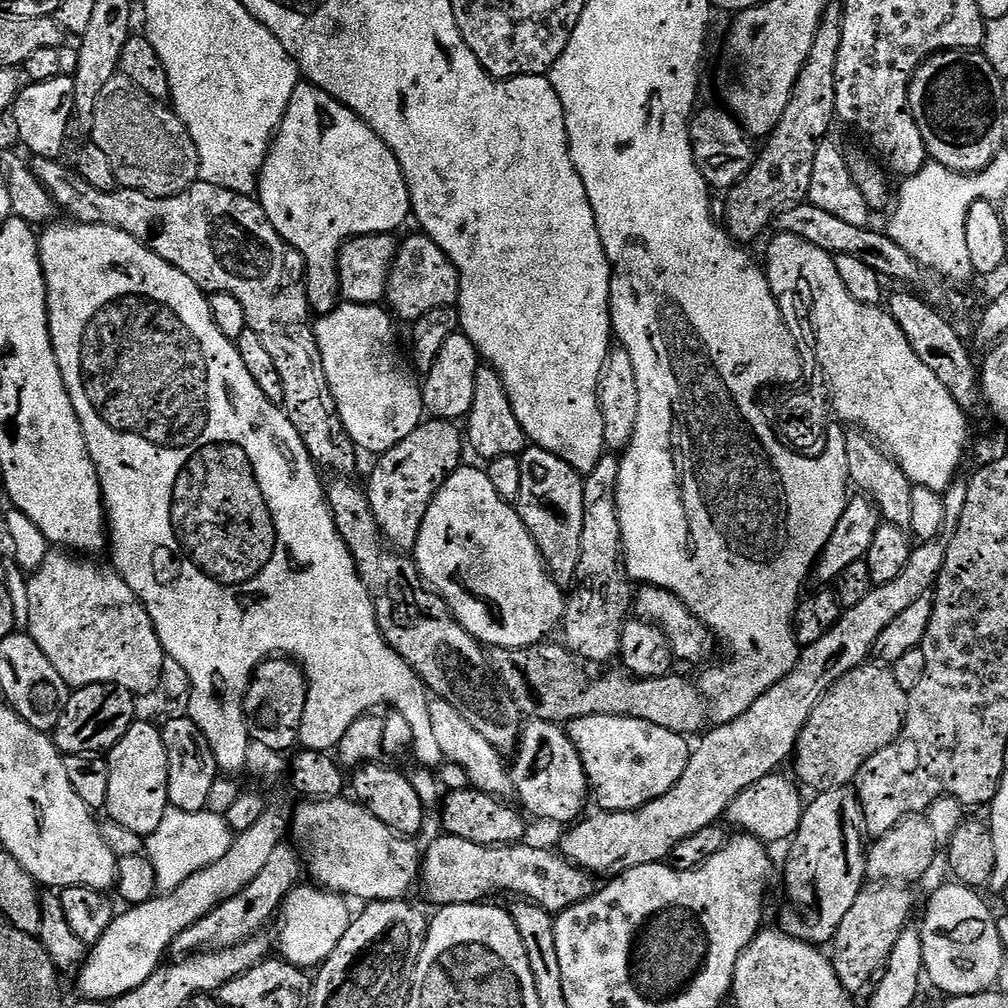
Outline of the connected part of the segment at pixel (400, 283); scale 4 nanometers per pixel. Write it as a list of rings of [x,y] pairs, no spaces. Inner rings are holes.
[[[415,235],[400,240],[400,248],[390,270],[386,297],[387,307],[401,321],[407,322],[414,322],[435,308],[451,308],[460,302],[460,275],[450,258],[446,258],[443,250],[429,236]]]

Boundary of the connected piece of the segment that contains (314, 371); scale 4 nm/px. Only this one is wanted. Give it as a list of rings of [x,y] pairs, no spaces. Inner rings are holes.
[[[37,156],[30,165],[34,175],[52,196],[53,202],[62,212],[69,212],[73,221],[114,226],[114,230],[130,234],[151,252],[158,254],[158,258],[182,270],[182,274],[193,280],[205,294],[229,292],[234,294],[234,298],[238,298],[238,302],[242,302],[248,328],[258,334],[258,339],[262,346],[266,346],[270,358],[274,358],[274,367],[282,377],[282,387],[286,393],[282,407],[294,430],[298,430],[298,438],[302,438],[306,450],[321,469],[329,468],[336,472],[332,474],[340,478],[351,477],[351,472],[356,468],[358,449],[350,434],[346,434],[346,426],[338,414],[334,394],[330,394],[330,382],[326,382],[326,370],[322,370],[322,354],[316,341],[314,313],[308,304],[304,255],[297,248],[290,247],[280,237],[278,230],[274,230],[270,218],[266,218],[266,210],[260,206],[259,199],[203,182],[191,184],[189,188],[173,196],[147,196],[144,192],[119,186],[114,191],[107,192],[90,186],[86,178],[77,174],[75,167],[68,165],[67,168],[60,163],[59,159],[47,160]]]

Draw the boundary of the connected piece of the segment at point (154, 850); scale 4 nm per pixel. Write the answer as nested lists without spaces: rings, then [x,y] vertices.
[[[169,807],[162,814],[162,823],[154,834],[146,838],[146,855],[154,866],[154,874],[158,874],[157,889],[167,894],[182,886],[186,878],[198,874],[206,866],[225,858],[234,841],[234,833],[219,812],[187,812]]]

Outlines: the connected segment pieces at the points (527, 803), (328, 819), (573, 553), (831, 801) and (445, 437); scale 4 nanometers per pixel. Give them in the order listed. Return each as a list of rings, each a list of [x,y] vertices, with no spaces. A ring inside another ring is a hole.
[[[529,719],[523,725],[514,759],[516,761],[510,764],[512,786],[529,817],[537,816],[552,824],[571,826],[585,815],[584,807],[588,800],[590,804],[588,775],[574,742],[561,725],[548,720]]]
[[[343,795],[333,800],[305,799],[291,813],[290,836],[299,849],[307,875],[312,875],[311,883],[329,892],[339,892],[345,898],[357,896],[360,902],[405,899],[420,879],[421,845],[390,830],[386,822],[378,822],[355,799],[344,799]]]
[[[529,446],[520,458],[522,490],[514,501],[517,514],[534,538],[553,580],[561,586],[575,581],[578,556],[582,554],[582,514],[584,513],[584,476],[562,462],[558,454]]]
[[[855,787],[835,788],[815,793],[807,801],[802,822],[788,848],[788,861],[784,864],[784,892],[788,895],[788,905],[780,912],[779,931],[793,936],[807,944],[827,945],[834,937],[842,918],[854,906],[854,898],[863,892],[868,880],[868,854],[864,831],[864,810]]]
[[[425,419],[414,434],[402,438],[398,446],[379,453],[372,477],[366,483],[370,510],[378,518],[380,535],[397,550],[415,549],[426,510],[438,494],[438,490],[462,466],[460,460],[466,453],[466,436],[451,420]]]

